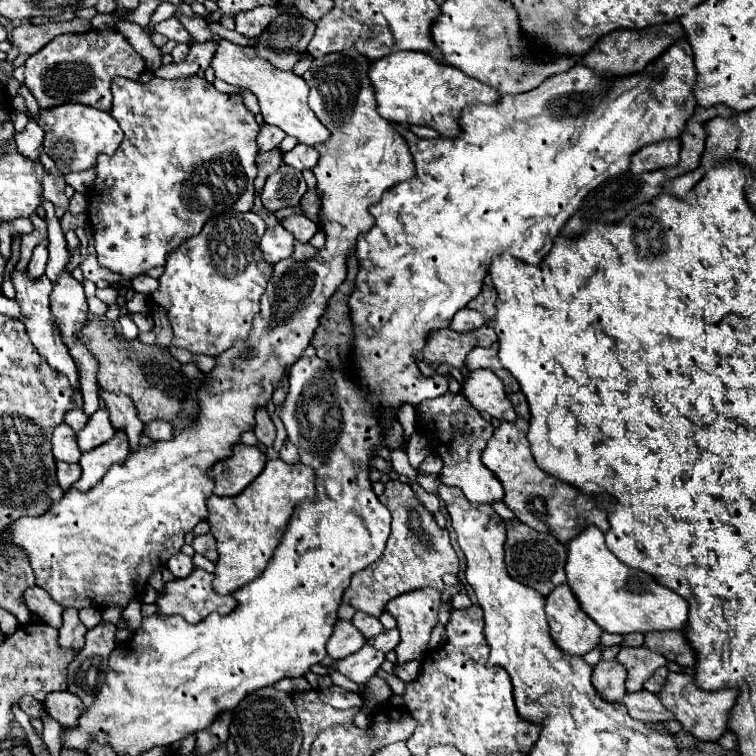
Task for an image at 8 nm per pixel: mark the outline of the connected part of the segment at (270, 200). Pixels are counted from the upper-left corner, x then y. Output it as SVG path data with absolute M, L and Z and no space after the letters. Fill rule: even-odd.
M282 164L274 174L268 176L260 200L268 212L276 212L286 206L294 206L306 194L306 182L300 170L292 170Z

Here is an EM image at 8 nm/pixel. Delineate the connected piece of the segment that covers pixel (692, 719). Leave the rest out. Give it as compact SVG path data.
M670 672L662 690L656 694L666 710L674 714L674 718L682 724L682 728L702 742L716 742L726 732L728 712L732 710L738 690L718 690L718 692L702 692L694 686L690 674Z

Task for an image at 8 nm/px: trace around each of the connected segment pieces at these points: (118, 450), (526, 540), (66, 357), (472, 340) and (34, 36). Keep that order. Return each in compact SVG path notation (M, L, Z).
M116 430L116 436L112 440L94 448L92 452L82 454L82 458L80 458L82 476L74 484L74 488L82 490L82 492L90 490L96 482L100 482L100 478L108 472L108 468L112 464L122 464L126 460L128 452L130 452L130 446L128 446L128 438L126 438L124 430Z
M512 518L512 520L504 520L506 526L506 568L508 574L524 584L534 588L536 592L544 594L544 598L560 584L566 582L566 572L564 572L564 564L566 564L566 546L560 544L556 538L552 538L548 532L538 532L532 530L530 526L524 526L520 520Z
M12 270L10 272L10 280L12 280L12 286L16 290L16 302L20 304L20 322L26 326L28 330L28 336L32 340L32 344L36 346L36 350L48 360L48 364L56 370L56 372L62 372L68 376L68 380L72 382L72 386L78 388L78 372L76 372L76 364L72 360L72 356L68 354L68 348L64 346L64 342L56 336L56 322L52 318L52 312L50 312L50 290L52 290L52 282L46 278L46 276L40 276L40 278L30 278L26 274L26 270Z
M488 320L482 328L458 334L450 328L436 330L430 334L426 346L424 346L424 360L420 362L420 370L424 374L434 374L432 364L450 364L454 368L464 368L464 360L468 352L476 346L492 346L498 342L498 336L494 332L494 324Z
M74 18L70 22L48 22L42 26L32 26L32 24L24 24L24 28L14 28L12 32L12 46L16 46L22 54L36 54L38 50L42 50L52 38L60 36L60 34L68 34L68 32L88 32L92 30L90 20L82 20L82 18Z

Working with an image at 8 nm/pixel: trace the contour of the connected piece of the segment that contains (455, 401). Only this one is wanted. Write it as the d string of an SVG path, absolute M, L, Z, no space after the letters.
M446 392L440 398L424 400L416 406L416 416L420 430L430 440L432 452L438 454L444 462L440 472L442 484L460 488L470 502L478 502L478 504L492 504L504 498L504 490L498 478L480 462L480 454L494 430L490 422L482 420L482 416L468 404L468 400L462 394Z

